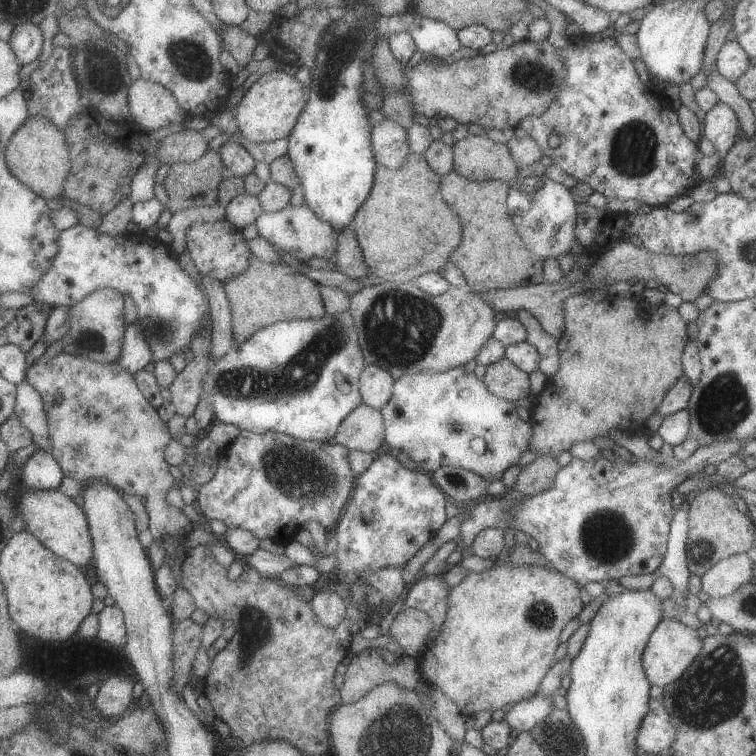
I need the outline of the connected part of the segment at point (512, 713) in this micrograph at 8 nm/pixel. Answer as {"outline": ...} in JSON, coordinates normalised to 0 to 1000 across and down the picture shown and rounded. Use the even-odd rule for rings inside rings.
{"outline":[[[708,918],[677,933],[676,939],[667,944],[665,955],[687,971],[721,952],[729,944],[731,935],[729,922]]]}

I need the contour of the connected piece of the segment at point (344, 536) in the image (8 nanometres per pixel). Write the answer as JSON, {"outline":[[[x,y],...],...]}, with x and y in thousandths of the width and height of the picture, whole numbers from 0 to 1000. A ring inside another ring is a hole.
{"outline":[[[504,601],[493,604],[488,618],[471,631],[471,646],[455,680],[442,701],[440,710],[447,718],[444,737],[448,757],[467,757],[475,763],[483,754],[504,754],[532,749],[557,725],[570,709],[586,696],[589,667],[595,664],[587,651],[575,643],[567,627],[554,622],[536,622],[524,604]]]}

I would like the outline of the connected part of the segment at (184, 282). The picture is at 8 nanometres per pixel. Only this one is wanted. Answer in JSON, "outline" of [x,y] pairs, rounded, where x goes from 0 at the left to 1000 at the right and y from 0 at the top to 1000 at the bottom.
{"outline":[[[110,295],[81,306],[81,331],[75,341],[70,344],[70,354],[54,368],[54,373],[46,384],[41,384],[42,394],[69,406],[97,405],[110,397],[118,389],[123,389],[134,381],[148,381],[171,389],[180,402],[181,425],[187,429],[192,447],[202,463],[202,478],[221,476],[241,466],[242,460],[257,460],[253,450],[255,444],[269,437],[274,429],[279,429],[280,407],[272,386],[266,378],[247,362],[247,357],[237,349],[234,335],[213,317],[200,317],[187,306],[176,303],[164,307],[160,312],[144,312],[134,310],[127,302],[118,302]]]}

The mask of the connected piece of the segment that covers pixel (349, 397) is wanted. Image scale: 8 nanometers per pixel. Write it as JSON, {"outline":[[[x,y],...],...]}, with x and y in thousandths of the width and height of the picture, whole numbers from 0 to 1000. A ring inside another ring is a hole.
{"outline":[[[459,410],[446,418],[433,414],[430,421],[368,426],[343,437],[332,450],[312,454],[298,474],[279,480],[269,500],[270,519],[279,524],[279,536],[286,537],[286,556],[311,561],[319,570],[372,571],[403,583],[438,582],[448,571],[456,552],[479,533],[475,513],[481,470],[474,446],[471,426]],[[409,495],[414,497],[414,505],[406,505]]]}

